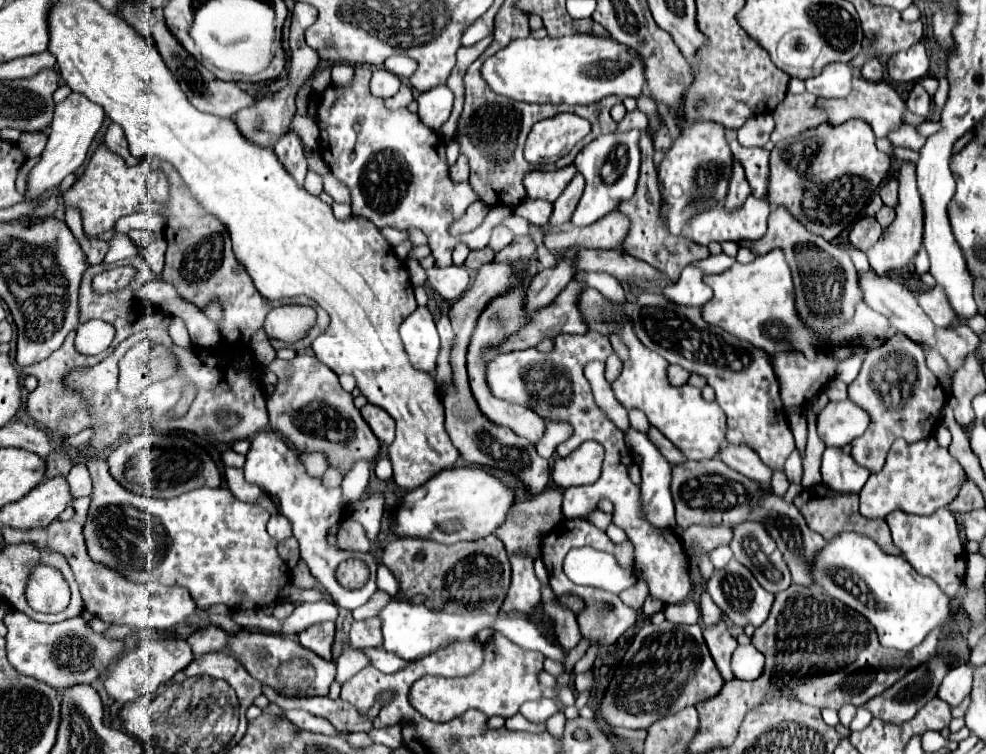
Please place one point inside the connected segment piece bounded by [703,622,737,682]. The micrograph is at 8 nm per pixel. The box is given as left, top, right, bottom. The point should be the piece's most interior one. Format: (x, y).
(721, 644)

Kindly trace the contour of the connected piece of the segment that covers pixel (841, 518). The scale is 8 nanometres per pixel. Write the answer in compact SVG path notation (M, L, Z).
M817 484L817 486L811 486L811 488L803 488L801 494L795 496L793 504L801 510L801 514L805 516L805 520L809 524L809 528L815 530L817 534L821 534L825 540L835 538L841 530L857 530L857 532L873 536L873 540L879 542L883 552L901 556L901 550L891 540L887 522L885 520L869 520L869 518L861 516L861 512L859 512L859 494L845 494L845 492L833 490L825 484Z

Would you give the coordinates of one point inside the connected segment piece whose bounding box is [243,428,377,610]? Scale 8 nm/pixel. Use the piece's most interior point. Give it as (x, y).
(272, 464)

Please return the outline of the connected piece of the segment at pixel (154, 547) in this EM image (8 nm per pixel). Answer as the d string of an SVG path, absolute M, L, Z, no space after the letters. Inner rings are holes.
M77 446L75 452L85 460L95 486L89 516L85 520L85 540L93 560L119 570L125 578L139 584L151 580L185 586L199 608L211 606L215 602L227 604L233 610L261 608L263 598L267 604L275 602L273 594L269 592L271 586L288 583L289 566L277 552L277 540L267 532L269 512L265 508L237 500L223 486L203 486L171 500L131 494L109 474L107 460L101 454L93 452L89 446Z

